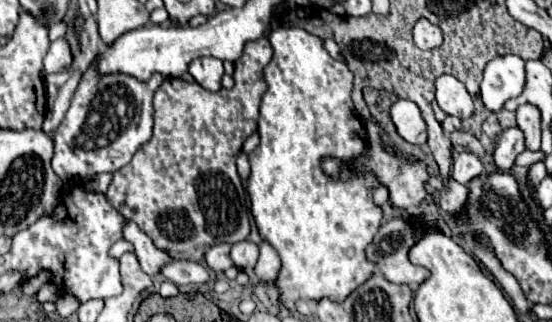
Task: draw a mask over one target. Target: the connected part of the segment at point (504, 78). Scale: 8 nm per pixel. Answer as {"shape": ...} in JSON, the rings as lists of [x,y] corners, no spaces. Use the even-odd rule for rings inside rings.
{"shape":[[[499,55],[483,71],[481,99],[489,111],[501,111],[505,101],[519,97],[525,87],[525,61],[517,55]]]}

